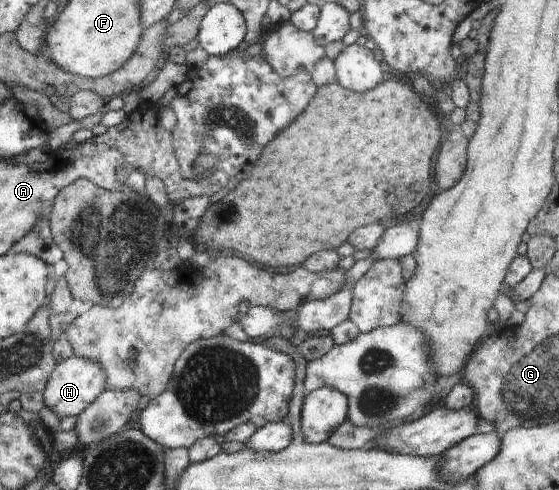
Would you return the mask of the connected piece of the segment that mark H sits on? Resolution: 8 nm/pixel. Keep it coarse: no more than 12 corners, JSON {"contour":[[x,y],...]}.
{"contour":[[71,355],[43,393],[61,417],[79,417],[108,387],[101,361]]}

